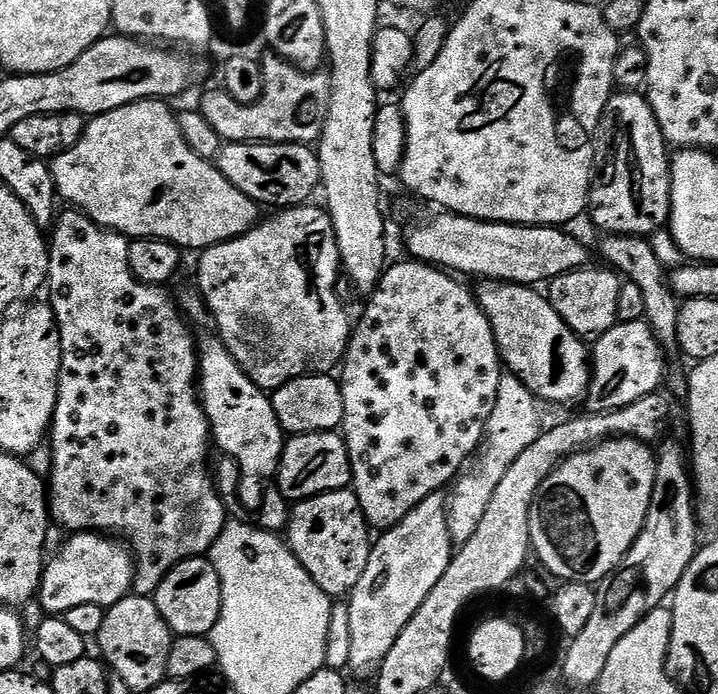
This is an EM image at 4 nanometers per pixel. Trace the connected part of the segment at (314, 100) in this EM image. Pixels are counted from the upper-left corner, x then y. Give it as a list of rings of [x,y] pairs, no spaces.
[[[275,54],[263,57],[264,89],[262,98],[253,104],[238,102],[229,92],[217,90],[208,92],[201,98],[198,111],[204,115],[206,122],[218,130],[221,141],[229,144],[307,144],[315,145],[324,132],[324,124],[328,121],[328,107],[332,102],[332,77],[327,71],[306,72],[302,68],[283,60]]]

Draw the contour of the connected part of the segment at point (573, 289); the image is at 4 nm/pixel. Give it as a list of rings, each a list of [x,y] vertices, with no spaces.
[[[585,266],[554,278],[547,285],[548,301],[558,310],[562,322],[581,338],[599,338],[618,323],[618,290],[622,280],[611,267]]]

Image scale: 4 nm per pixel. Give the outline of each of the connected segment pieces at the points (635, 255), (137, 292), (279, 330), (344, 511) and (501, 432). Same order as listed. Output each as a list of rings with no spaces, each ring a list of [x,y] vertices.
[[[611,234],[603,237],[600,244],[600,252],[605,256],[607,263],[621,277],[636,281],[638,286],[642,286],[642,294],[646,301],[646,314],[644,319],[652,327],[661,345],[670,346],[676,344],[678,334],[678,314],[680,313],[681,301],[670,287],[670,276],[664,272],[664,264],[656,257],[656,252],[652,249],[652,240],[639,236],[614,236]]]
[[[64,210],[57,215],[54,221],[54,227],[50,232],[50,251],[48,253],[48,283],[46,285],[47,299],[52,305],[56,321],[60,327],[60,345],[62,346],[62,366],[60,367],[60,385],[58,386],[58,402],[56,403],[56,413],[52,415],[52,426],[50,429],[50,455],[52,457],[52,467],[50,469],[50,477],[52,476],[52,484],[50,480],[50,516],[53,521],[56,520],[64,528],[69,528],[69,533],[94,532],[111,534],[116,538],[123,538],[130,545],[132,552],[136,558],[136,583],[134,585],[135,595],[151,597],[155,593],[156,588],[162,582],[162,578],[166,578],[168,571],[178,562],[188,560],[192,556],[203,556],[211,549],[213,542],[218,538],[218,534],[222,534],[226,517],[224,517],[225,497],[220,495],[219,488],[216,487],[213,469],[208,468],[208,444],[213,443],[212,425],[208,423],[208,415],[204,413],[204,406],[200,399],[198,391],[198,340],[192,337],[192,332],[188,329],[189,321],[186,319],[185,313],[178,307],[174,296],[168,293],[163,287],[155,284],[143,284],[141,280],[136,280],[134,274],[130,270],[130,262],[128,261],[129,237],[122,236],[118,232],[109,232],[96,224],[85,212],[79,210]]]
[[[301,206],[298,208],[286,208],[275,213],[276,216],[273,220],[265,219],[263,222],[257,223],[255,228],[251,228],[249,232],[244,236],[239,236],[238,238],[234,238],[233,240],[227,240],[226,242],[222,242],[221,244],[215,244],[213,248],[203,249],[199,253],[200,256],[200,265],[196,268],[196,278],[200,282],[198,285],[198,290],[200,294],[204,297],[204,301],[206,303],[207,309],[210,311],[210,314],[216,318],[216,326],[220,330],[218,332],[219,339],[223,340],[224,345],[228,347],[230,350],[232,357],[235,358],[240,364],[240,369],[245,372],[245,374],[257,384],[258,387],[265,390],[275,390],[277,388],[281,388],[283,384],[286,382],[290,382],[294,378],[298,378],[299,376],[307,376],[309,374],[328,374],[333,371],[332,367],[339,365],[341,361],[343,361],[345,352],[348,351],[348,341],[350,339],[350,320],[348,324],[348,316],[344,313],[344,304],[340,301],[340,296],[336,293],[336,279],[341,279],[342,276],[342,265],[340,262],[340,251],[338,250],[338,242],[336,241],[336,231],[334,230],[334,226],[332,225],[332,219],[328,216],[327,211],[323,207],[320,208],[312,208],[313,206]]]
[[[343,488],[293,503],[286,543],[298,562],[302,562],[306,574],[314,578],[326,595],[344,598],[358,586],[358,578],[362,578],[362,570],[366,570],[366,562],[370,562],[374,540],[368,537],[368,532],[370,525],[355,491]]]
[[[515,374],[501,375],[498,398],[494,402],[488,425],[484,427],[483,441],[471,461],[472,469],[470,464],[467,471],[451,485],[450,495],[447,497],[453,545],[459,546],[474,538],[474,530],[478,530],[478,522],[482,522],[482,514],[486,514],[486,506],[490,506],[490,498],[494,498],[498,482],[502,482],[506,470],[510,470],[510,466],[518,462],[522,450],[526,450],[526,446],[539,438],[542,431],[540,407],[542,404],[538,397]]]

